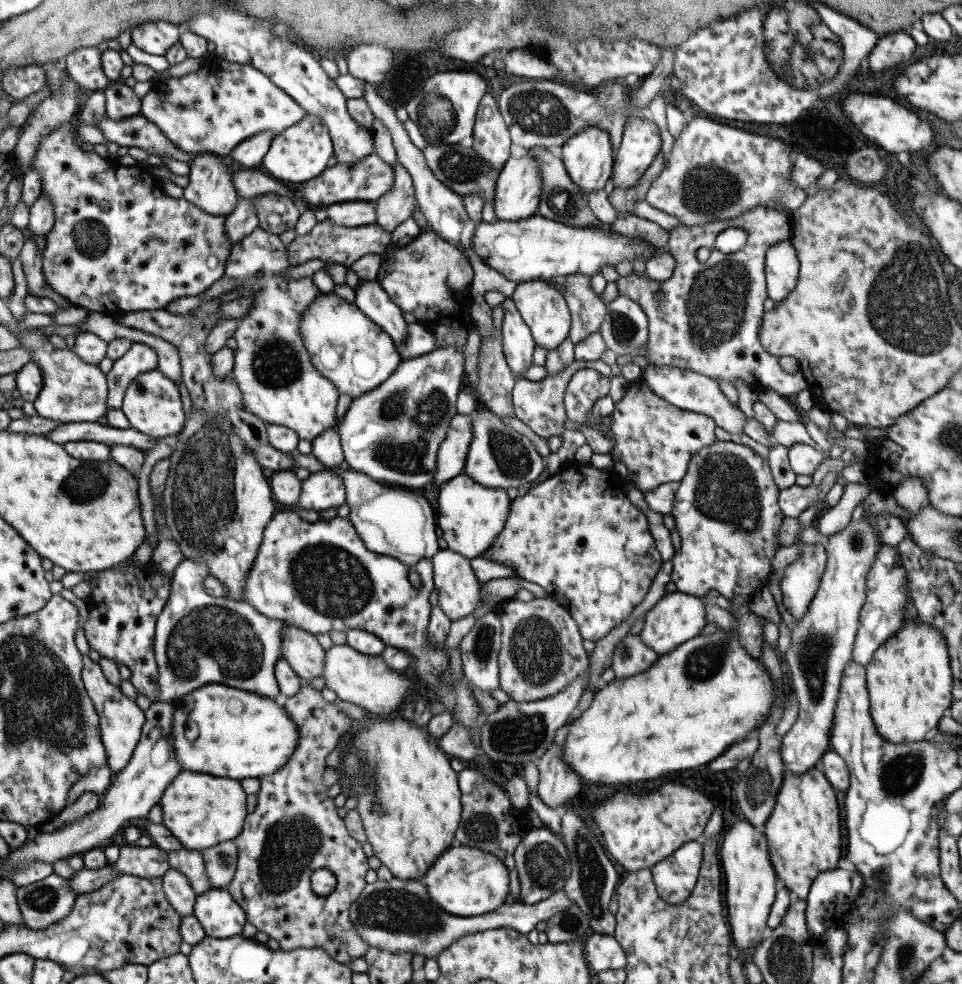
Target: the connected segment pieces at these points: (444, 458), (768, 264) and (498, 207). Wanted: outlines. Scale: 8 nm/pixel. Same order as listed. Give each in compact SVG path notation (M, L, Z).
M455 414L447 428L447 434L436 452L437 468L431 480L435 486L462 474L469 442L473 438L471 433L472 415Z
M789 238L772 244L764 254L764 279L769 300L781 302L795 286L798 258Z
M534 149L528 150L520 158L506 158L504 165L498 171L496 187L493 194L493 212L501 220L512 221L533 216L541 194L540 162L532 155Z

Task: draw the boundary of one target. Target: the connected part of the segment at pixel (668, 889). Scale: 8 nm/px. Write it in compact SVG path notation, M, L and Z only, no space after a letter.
M695 840L682 844L669 857L656 862L650 868L653 884L655 884L655 891L661 900L670 905L681 905L681 902L691 895L693 886L698 878L701 859L702 846Z

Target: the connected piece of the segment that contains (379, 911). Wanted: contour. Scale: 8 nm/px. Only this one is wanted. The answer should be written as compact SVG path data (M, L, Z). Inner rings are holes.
M391 878L389 882L366 884L357 899L349 906L349 921L354 926L356 934L365 941L367 948L375 947L389 953L405 953L436 957L447 949L454 941L469 934L482 930L508 926L519 934L527 934L533 930L537 922L546 921L553 914L574 908L573 901L565 898L562 890L557 890L551 896L527 905L523 902L501 904L499 909L477 917L457 917L443 912L425 892L425 886L420 880L400 880Z

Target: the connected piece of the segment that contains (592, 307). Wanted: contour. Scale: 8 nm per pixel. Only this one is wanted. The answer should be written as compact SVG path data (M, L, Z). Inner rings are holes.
M570 274L558 278L562 297L570 312L568 339L581 342L592 332L598 332L599 325L606 314L606 305L589 287L589 277L584 274Z

